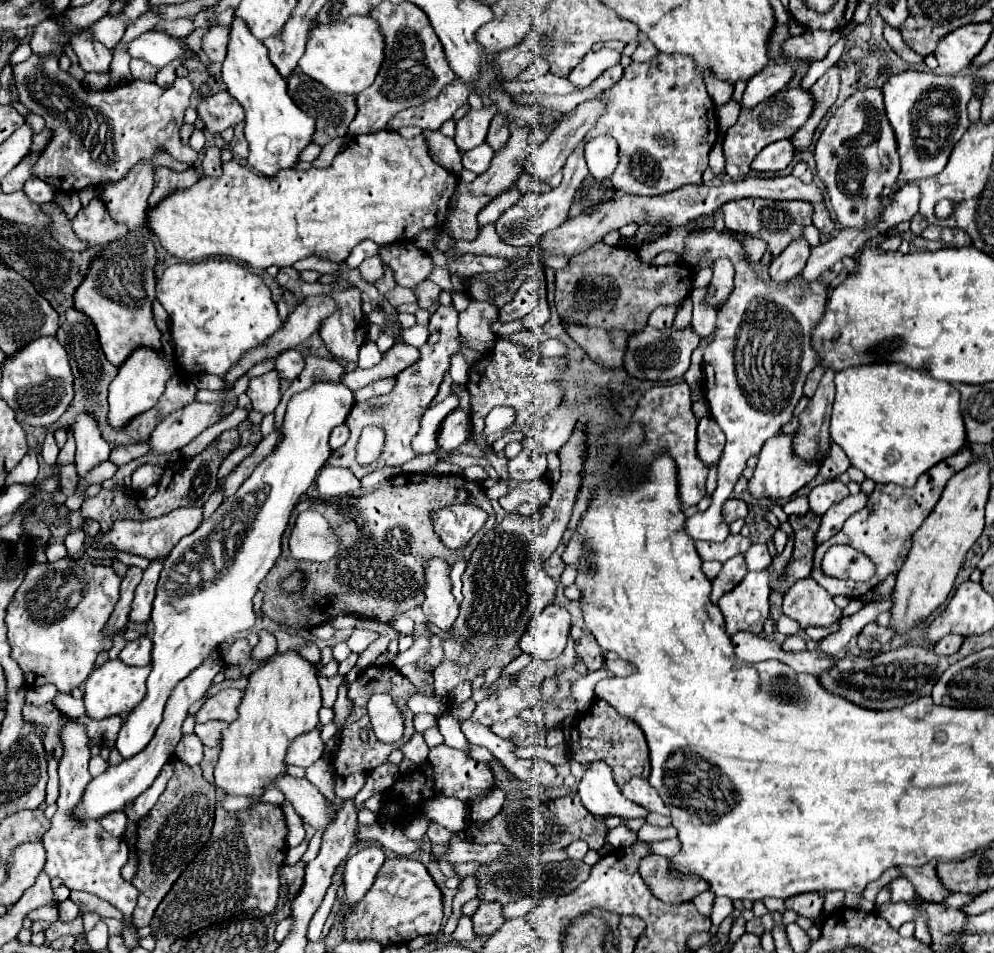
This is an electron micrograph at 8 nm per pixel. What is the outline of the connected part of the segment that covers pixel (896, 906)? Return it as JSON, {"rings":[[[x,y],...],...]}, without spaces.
{"rings":[[[887,902],[877,908],[880,916],[883,916],[893,928],[901,928],[905,922],[915,922],[917,920],[917,908],[915,904],[907,904],[905,902],[891,903]]]}

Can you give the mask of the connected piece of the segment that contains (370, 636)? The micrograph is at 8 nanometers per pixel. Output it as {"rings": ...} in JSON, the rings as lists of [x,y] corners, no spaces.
{"rings":[[[355,628],[355,632],[353,632],[351,638],[347,640],[347,644],[349,644],[351,652],[363,652],[375,639],[375,633]]]}

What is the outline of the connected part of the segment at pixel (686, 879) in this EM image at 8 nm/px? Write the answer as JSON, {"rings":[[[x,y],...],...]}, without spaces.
{"rings":[[[645,856],[639,864],[639,874],[649,886],[649,890],[659,896],[665,904],[681,904],[691,902],[697,894],[709,890],[709,884],[697,876],[683,876],[673,878],[665,872],[665,858],[663,856]]]}

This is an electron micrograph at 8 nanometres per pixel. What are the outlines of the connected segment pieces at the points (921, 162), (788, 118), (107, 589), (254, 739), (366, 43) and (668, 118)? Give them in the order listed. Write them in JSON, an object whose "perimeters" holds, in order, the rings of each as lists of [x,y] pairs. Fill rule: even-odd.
{"perimeters":[[[[907,70],[891,76],[883,88],[885,116],[895,132],[897,150],[901,156],[901,172],[897,186],[919,182],[939,174],[953,150],[969,128],[967,102],[973,98],[973,74],[939,74]]],[[[799,88],[773,94],[771,98],[763,100],[755,108],[741,108],[737,122],[725,132],[725,140],[723,140],[723,156],[725,156],[727,174],[733,180],[745,178],[747,172],[751,170],[753,158],[771,142],[791,138],[793,132],[797,132],[797,128],[805,124],[805,118],[809,118],[811,110],[813,110],[813,96],[807,90],[799,90]]],[[[65,556],[57,562],[31,564],[9,608],[11,658],[19,660],[27,686],[55,684],[61,692],[81,686],[101,650],[111,650],[113,634],[105,636],[107,620],[119,600],[121,576],[111,566]]],[[[287,650],[285,654],[273,654],[261,668],[257,668],[257,672],[251,672],[241,704],[237,706],[239,716],[223,732],[221,756],[215,766],[215,784],[231,796],[261,796],[267,784],[273,784],[277,776],[285,774],[285,752],[289,744],[319,724],[319,708],[321,688],[317,680],[317,668],[293,650]]],[[[349,16],[333,24],[317,22],[307,40],[307,50],[301,56],[299,68],[331,92],[359,94],[373,84],[383,62],[383,48],[383,36],[371,16]]],[[[659,54],[645,64],[631,62],[625,68],[623,78],[611,88],[603,90],[599,98],[605,102],[605,112],[587,132],[585,142],[597,134],[609,134],[619,142],[619,164],[611,176],[611,182],[619,192],[635,196],[659,196],[685,184],[703,184],[701,176],[707,168],[707,156],[719,136],[717,108],[705,90],[705,82],[695,72],[695,62],[689,56]]]]}

